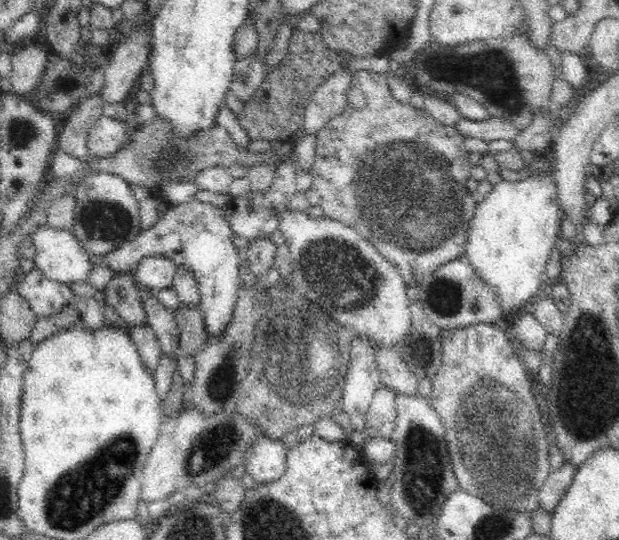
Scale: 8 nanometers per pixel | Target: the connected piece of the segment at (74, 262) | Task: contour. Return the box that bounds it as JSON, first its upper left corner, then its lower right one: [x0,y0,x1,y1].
[29,226,95,287]

